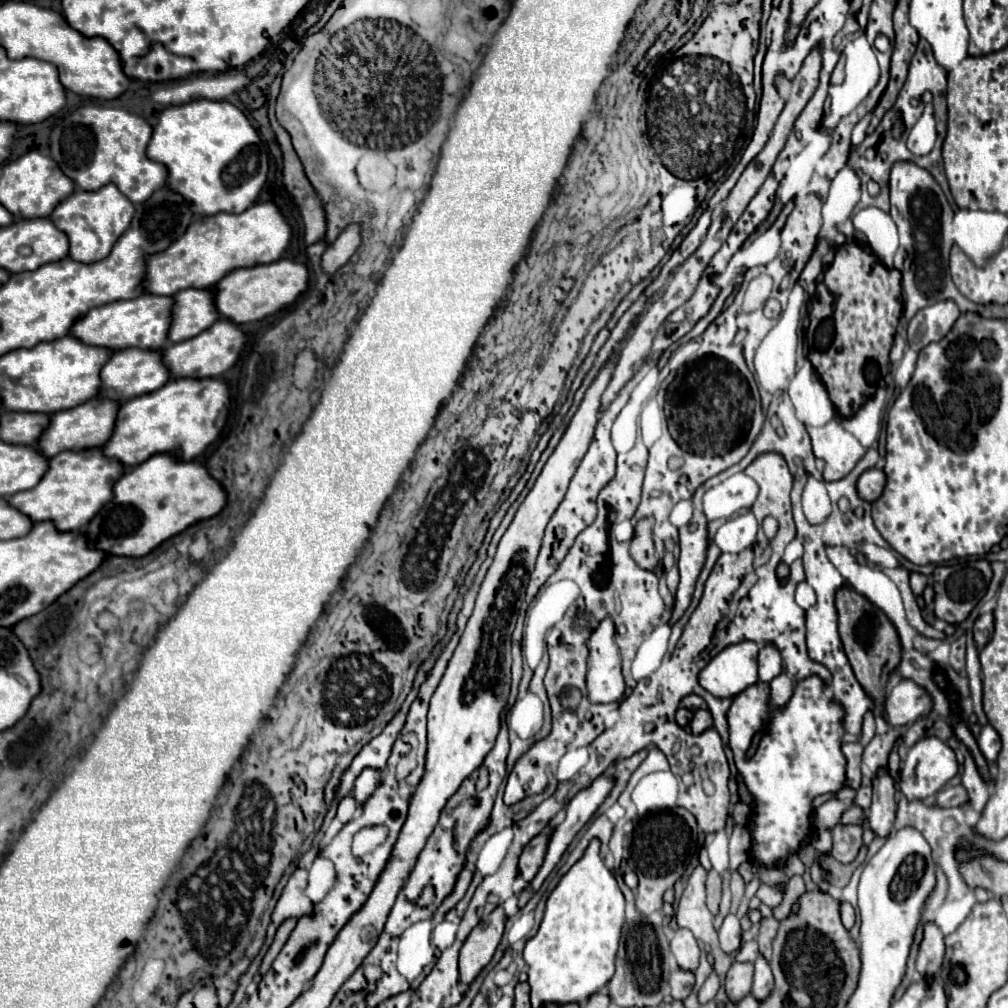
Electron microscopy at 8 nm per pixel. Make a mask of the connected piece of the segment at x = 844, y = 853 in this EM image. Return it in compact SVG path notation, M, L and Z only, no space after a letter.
M838 824L832 830L832 838L834 838L832 856L842 864L850 864L862 848L862 826Z

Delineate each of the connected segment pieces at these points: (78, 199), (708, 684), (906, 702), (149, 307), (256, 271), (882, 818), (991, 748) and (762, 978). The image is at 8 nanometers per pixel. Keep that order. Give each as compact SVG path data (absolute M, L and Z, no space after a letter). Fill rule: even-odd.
M106 184L104 188L100 188L96 192L76 190L72 196L62 200L54 208L50 220L62 232L66 232L66 236L70 240L70 258L90 264L90 262L96 262L96 260L102 260L104 256L108 256L108 252L112 250L112 244L130 226L132 214L134 214L132 202L114 184Z
M738 642L724 648L700 672L700 684L718 698L734 698L758 682L758 652L756 642Z
M900 680L900 684L886 698L886 720L890 726L912 724L932 710L928 692L912 680Z
M142 294L136 300L118 300L104 304L104 308L92 308L92 312L72 326L72 334L86 344L110 350L122 350L128 346L160 350L168 342L168 324L172 324L172 296Z
M282 258L272 264L258 264L256 268L238 268L216 284L216 306L220 314L236 324L262 320L292 304L308 288L308 268L300 262Z
M882 768L874 778L874 798L868 810L868 824L876 836L884 838L894 832L894 814L896 814L896 788L888 770Z
M986 724L982 728L982 732L978 736L978 748L980 748L980 752L984 754L984 758L988 762L996 760L996 756L1000 752L1000 736L998 736L998 732L990 724Z
M758 956L756 960L756 970L754 970L754 986L752 986L752 996L760 1002L760 1000L766 1000L774 988L774 976L772 976L772 970L768 966L768 962Z

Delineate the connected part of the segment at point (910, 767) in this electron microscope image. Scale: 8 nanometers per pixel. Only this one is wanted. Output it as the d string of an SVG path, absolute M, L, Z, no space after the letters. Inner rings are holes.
M926 736L910 748L910 752L904 760L904 766L900 772L902 774L900 776L900 790L908 800L924 800L924 798L932 796L934 792L938 792L952 776L956 776L956 772L958 772L958 762L956 762L954 750L946 742L942 742L940 738Z

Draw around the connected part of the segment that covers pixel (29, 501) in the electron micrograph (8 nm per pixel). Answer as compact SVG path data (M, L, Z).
M84 448L80 452L64 450L50 458L50 468L38 486L18 492L8 498L8 502L22 514L30 516L32 522L52 520L58 530L70 532L80 530L100 508L112 500L112 484L124 474L124 464L108 460L102 448Z

